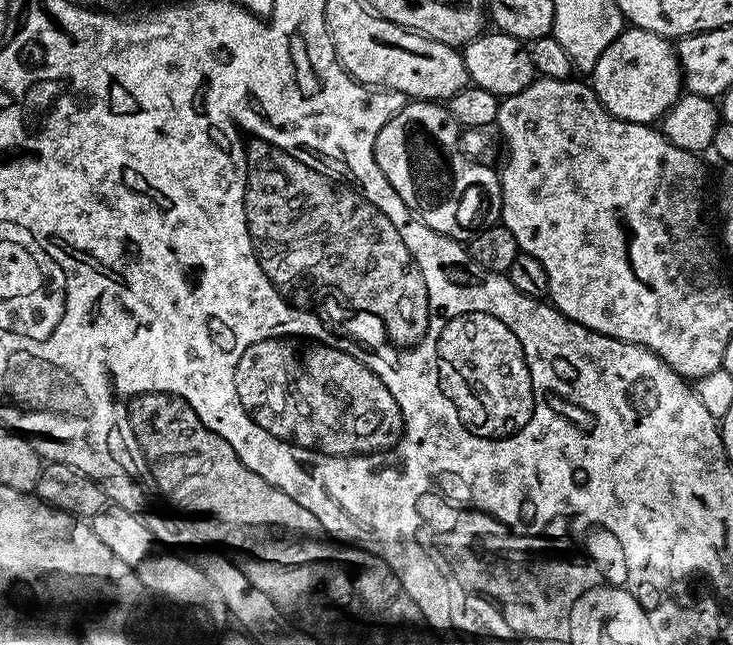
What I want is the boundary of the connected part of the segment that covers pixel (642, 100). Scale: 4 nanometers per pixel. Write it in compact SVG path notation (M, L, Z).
M631 26L625 27L620 36L614 38L596 60L590 73L590 83L596 92L596 98L611 116L635 124L655 125L665 112L675 106L682 95L682 73L680 59L676 57L673 41L666 36L659 36L650 30Z

